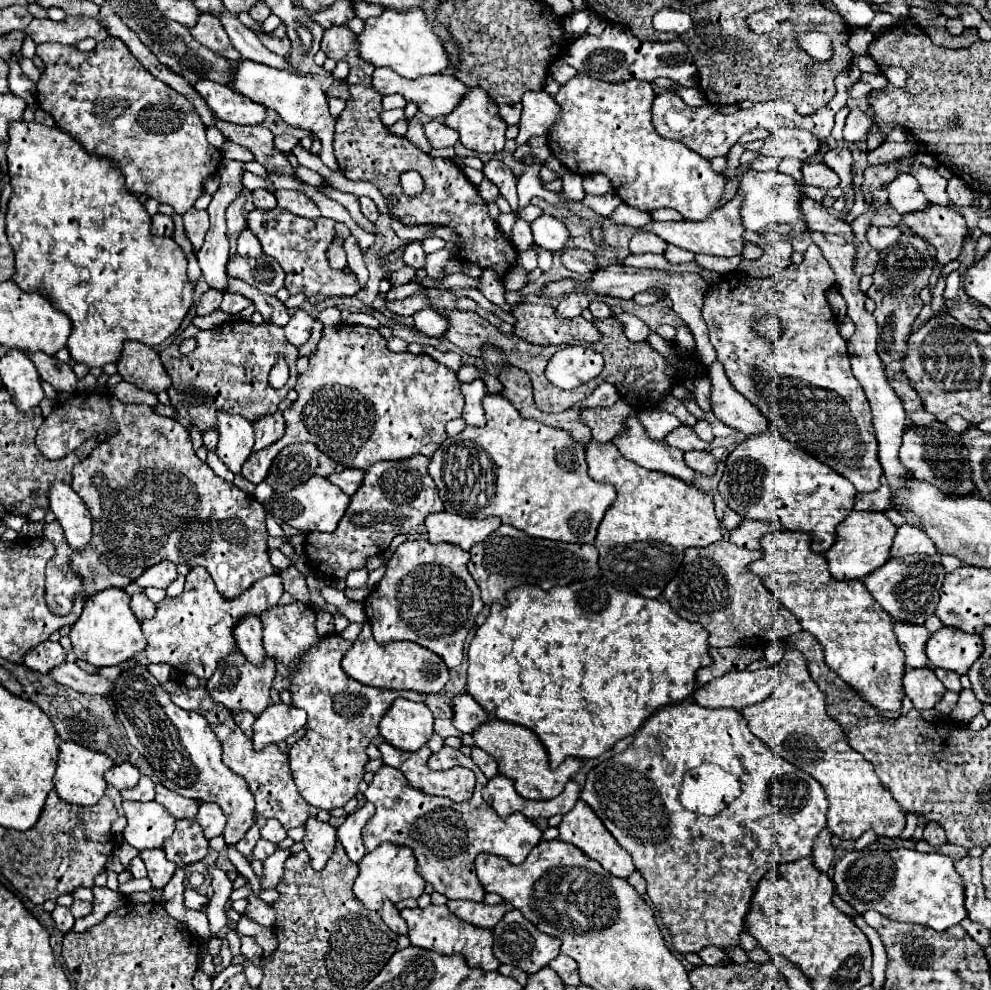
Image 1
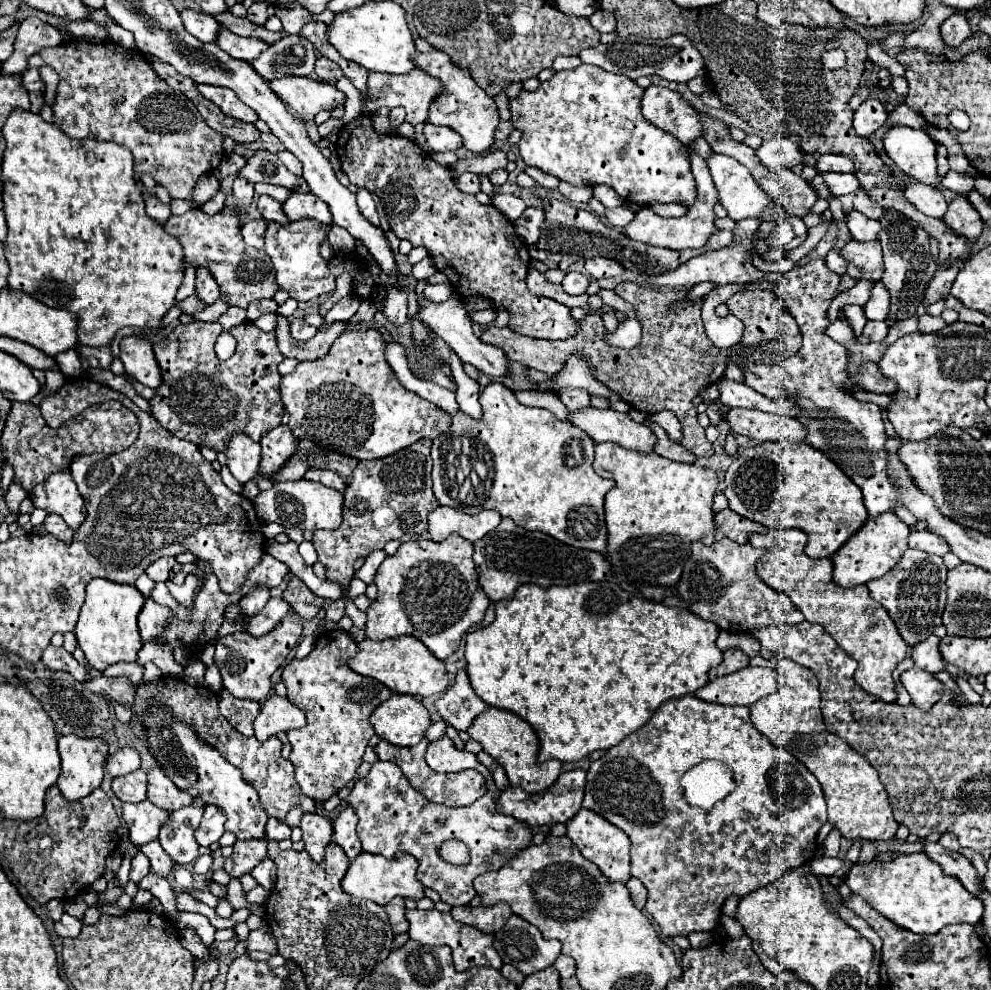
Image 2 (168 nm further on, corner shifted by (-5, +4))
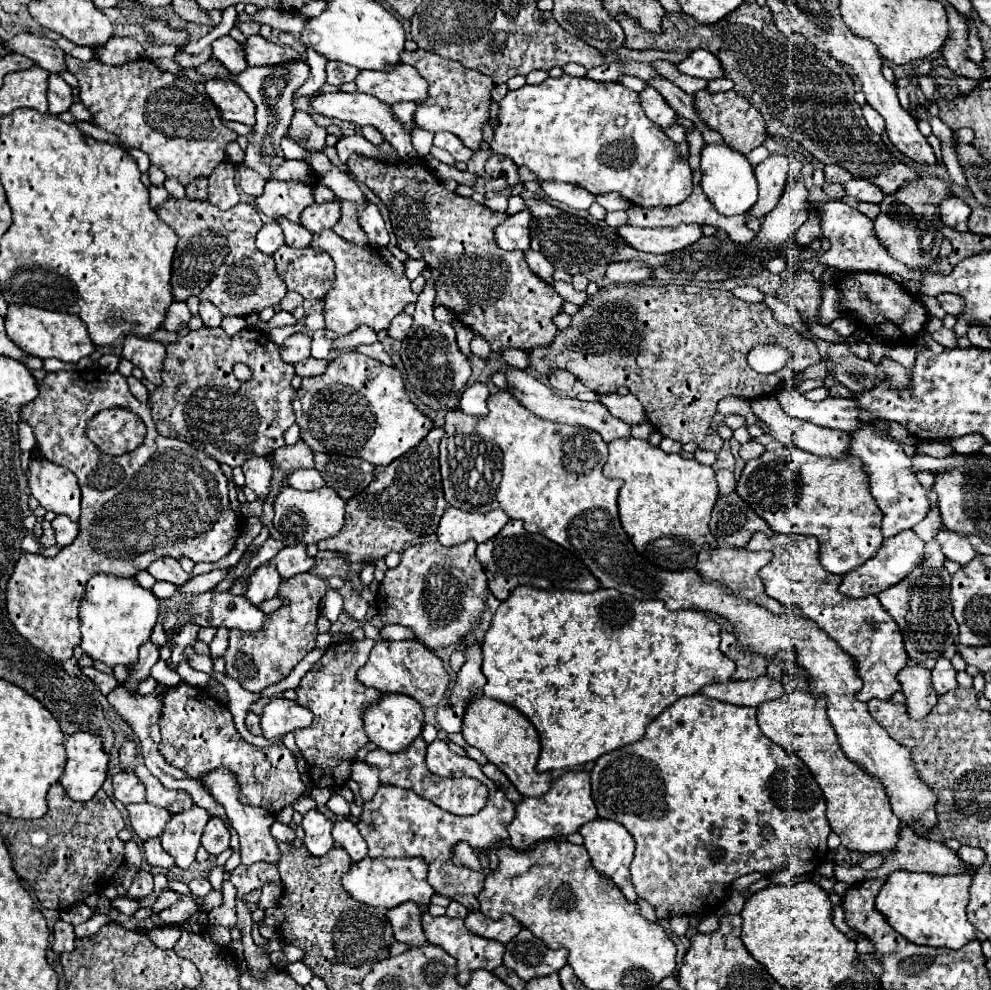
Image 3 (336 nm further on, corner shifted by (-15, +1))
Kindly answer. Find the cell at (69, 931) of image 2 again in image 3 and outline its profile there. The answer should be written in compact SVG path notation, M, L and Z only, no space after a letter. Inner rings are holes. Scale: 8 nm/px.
M57 920L53 932L55 932L55 942L53 942L55 952L71 952L75 948L73 924L67 924L65 920Z

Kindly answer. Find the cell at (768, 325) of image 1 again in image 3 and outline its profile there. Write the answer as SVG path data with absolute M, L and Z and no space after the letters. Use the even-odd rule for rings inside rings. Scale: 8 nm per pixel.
M615 284L601 288L587 304L573 314L569 328L557 332L549 346L529 352L529 368L541 376L551 376L551 370L567 370L589 390L597 394L613 394L623 384L645 406L653 426L667 438L687 444L695 442L701 450L719 452L721 438L709 434L711 418L717 402L729 394L741 398L769 396L775 386L791 380L803 368L821 360L817 344L797 334L793 328L777 322L765 302L745 302L727 290L711 290L699 286L649 286L649 284ZM763 342L779 342L793 348L791 362L775 374L759 374L747 364L747 352Z

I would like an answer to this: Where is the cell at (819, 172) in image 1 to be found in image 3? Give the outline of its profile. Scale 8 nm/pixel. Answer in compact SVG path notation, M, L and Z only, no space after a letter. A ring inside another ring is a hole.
M853 178L847 184L843 184L843 188L845 188L847 196L853 196L863 202L881 202L883 200L883 192L879 188L875 188L875 184L871 184L869 180L863 180L863 178Z

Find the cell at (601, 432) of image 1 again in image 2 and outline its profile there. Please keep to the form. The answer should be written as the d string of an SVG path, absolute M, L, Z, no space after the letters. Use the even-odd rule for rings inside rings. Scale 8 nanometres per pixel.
M561 389L557 397L569 407L569 409L583 409L589 407L589 393L583 389Z

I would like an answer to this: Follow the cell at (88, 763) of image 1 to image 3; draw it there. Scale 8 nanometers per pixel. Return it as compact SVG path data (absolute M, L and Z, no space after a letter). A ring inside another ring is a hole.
M77 732L71 734L65 740L65 750L67 750L67 766L65 772L61 776L61 784L67 792L67 796L75 802L87 802L95 796L95 792L103 786L103 782L107 780L107 764L109 764L109 756L103 750L103 740L97 734L89 734L89 732Z

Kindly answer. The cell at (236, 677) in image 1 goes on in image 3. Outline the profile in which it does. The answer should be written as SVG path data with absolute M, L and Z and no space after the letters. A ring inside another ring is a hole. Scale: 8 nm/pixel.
M299 574L293 576L291 580L283 580L279 598L289 598L289 606L283 606L275 612L271 612L271 624L267 624L267 632L261 632L259 636L247 636L245 632L229 632L229 648L225 652L225 674L237 680L245 690L253 694L261 694L267 686L277 684L283 680L313 648L315 648L315 638L317 638L317 616L319 616L319 602L327 592L327 584L315 576L315 574Z

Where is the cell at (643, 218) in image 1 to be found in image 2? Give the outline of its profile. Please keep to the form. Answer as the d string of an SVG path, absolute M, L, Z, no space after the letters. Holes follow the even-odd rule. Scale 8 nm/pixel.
M621 205L621 207L617 207L617 209L607 209L607 211L605 211L605 217L607 217L607 221L609 221L613 227L623 229L623 225L627 225L627 223L633 219L633 213L631 213L625 205Z

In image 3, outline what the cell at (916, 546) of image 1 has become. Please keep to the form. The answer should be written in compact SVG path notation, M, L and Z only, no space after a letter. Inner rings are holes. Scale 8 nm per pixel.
M941 530L941 532L937 532L935 540L941 546L941 550L943 550L947 560L955 560L959 564L967 564L975 556L975 550L971 548L971 544L965 538L959 538L955 532Z

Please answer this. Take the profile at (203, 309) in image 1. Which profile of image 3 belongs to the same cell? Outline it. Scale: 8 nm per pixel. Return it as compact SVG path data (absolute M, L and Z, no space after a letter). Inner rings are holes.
M175 302L171 304L171 308L167 310L167 320L163 322L163 328L167 330L181 330L183 326L187 326L187 322L191 320L191 312L187 308L185 302Z

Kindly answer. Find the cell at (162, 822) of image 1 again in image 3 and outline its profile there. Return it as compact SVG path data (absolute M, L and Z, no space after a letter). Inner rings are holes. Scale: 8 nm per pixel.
M127 804L131 828L145 842L149 838L157 838L163 834L165 824L171 820L171 814L153 804Z

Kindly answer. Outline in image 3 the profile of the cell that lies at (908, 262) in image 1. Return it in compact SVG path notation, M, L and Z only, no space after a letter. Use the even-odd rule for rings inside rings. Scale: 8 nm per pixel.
M927 170L919 172L919 180L907 182L895 196L885 196L881 202L881 214L875 220L875 232L885 250L911 270L927 268L939 256L939 246L943 240L941 222L939 222L939 200L949 194L949 188L943 180L929 174Z

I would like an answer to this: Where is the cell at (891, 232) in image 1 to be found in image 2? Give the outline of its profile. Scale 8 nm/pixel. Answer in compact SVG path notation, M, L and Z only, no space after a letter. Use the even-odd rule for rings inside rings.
M849 211L847 213L847 227L849 233L855 241L872 241L877 240L879 231L881 231L881 223L873 221L869 217L865 217L859 211Z

